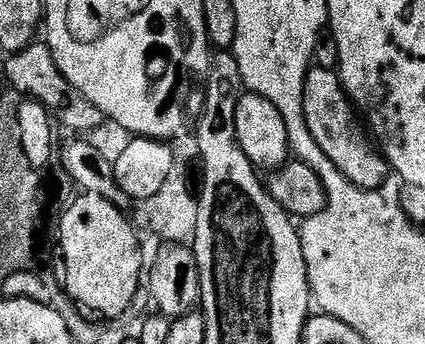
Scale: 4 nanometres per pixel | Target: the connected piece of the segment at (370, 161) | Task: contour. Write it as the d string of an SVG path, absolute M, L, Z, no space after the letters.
M314 66L306 73L304 118L320 150L324 150L326 157L346 175L355 188L378 190L383 187L381 184L392 176L390 163L368 135L359 113L350 103L350 97L342 89L342 80L337 71Z

